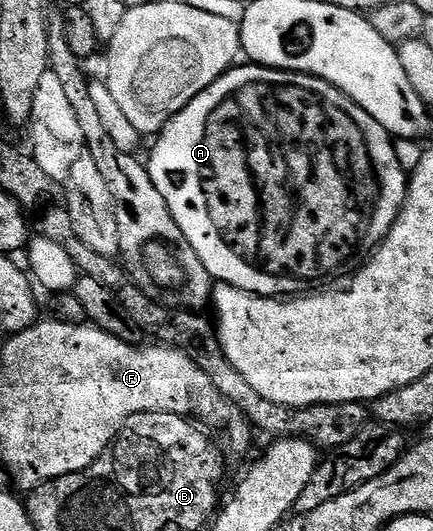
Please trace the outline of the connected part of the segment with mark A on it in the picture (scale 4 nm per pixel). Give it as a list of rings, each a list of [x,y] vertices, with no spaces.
[[[253,63],[231,67],[216,83],[212,83],[192,103],[188,103],[173,117],[162,132],[157,134],[154,150],[150,153],[148,168],[150,178],[164,195],[172,219],[184,231],[184,239],[192,243],[192,251],[200,255],[200,263],[210,273],[215,282],[231,285],[240,291],[255,293],[261,297],[289,298],[291,295],[306,295],[321,281],[330,281],[333,277],[345,278],[353,275],[366,264],[374,250],[382,244],[388,231],[394,226],[398,212],[406,202],[408,173],[402,169],[394,151],[395,138],[364,107],[360,107],[344,95],[332,83],[307,73],[289,73],[286,69],[270,69],[266,65]]]

